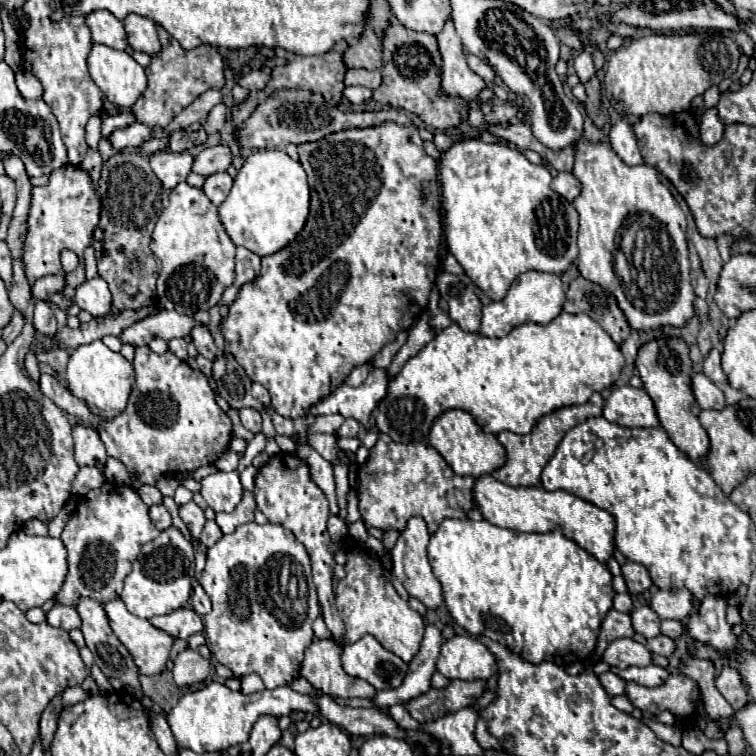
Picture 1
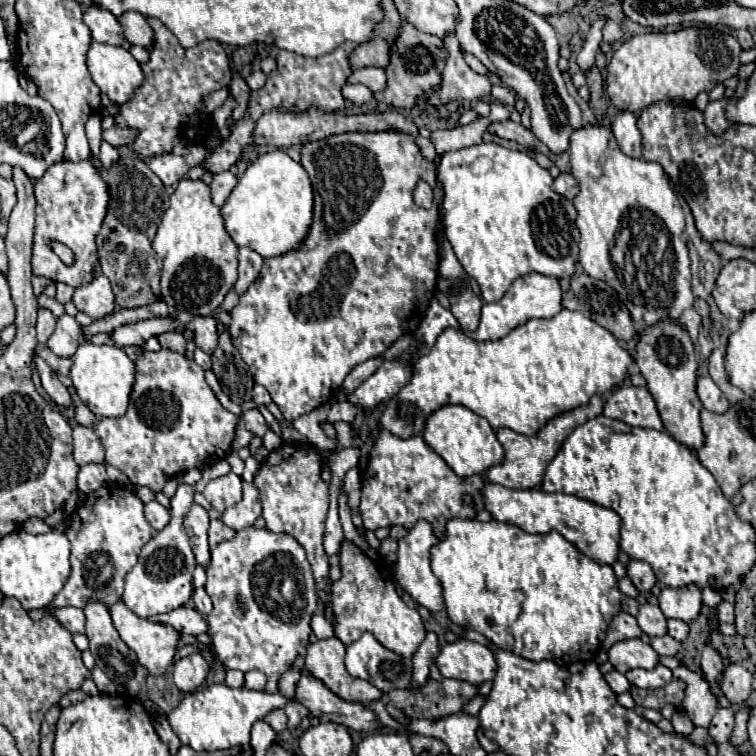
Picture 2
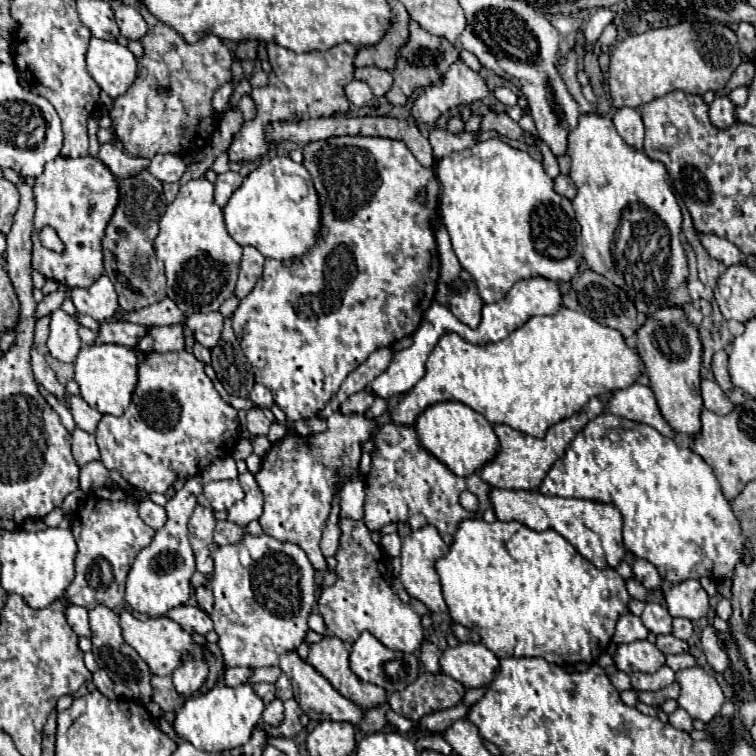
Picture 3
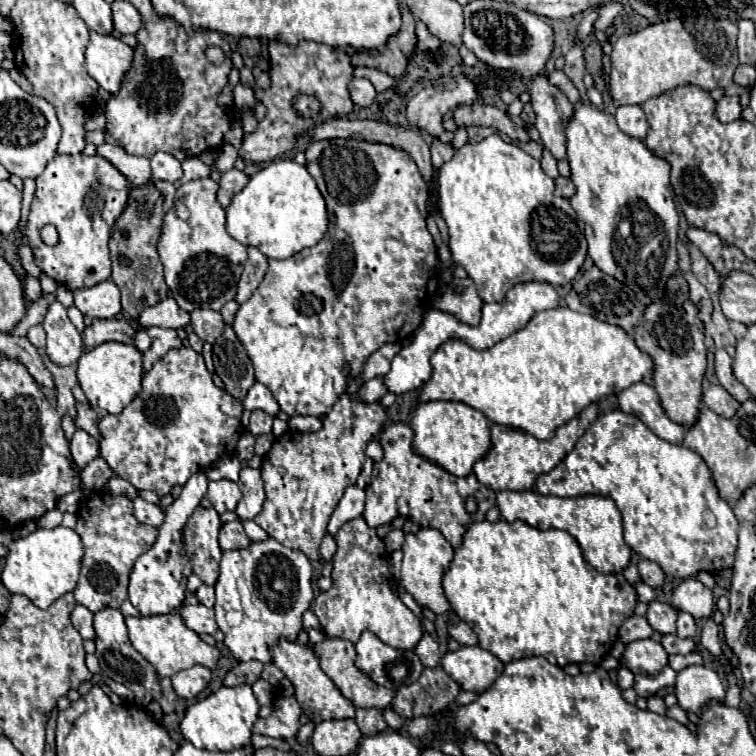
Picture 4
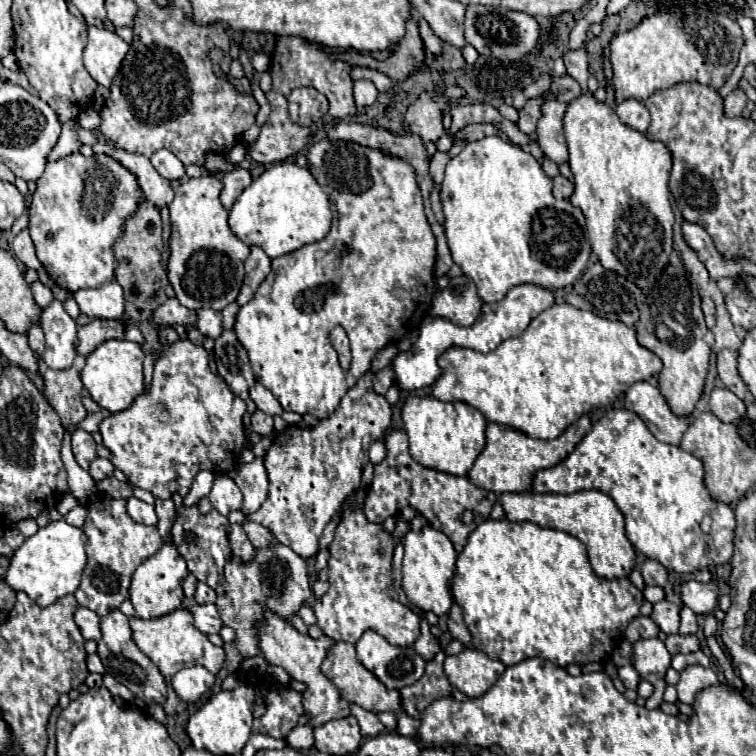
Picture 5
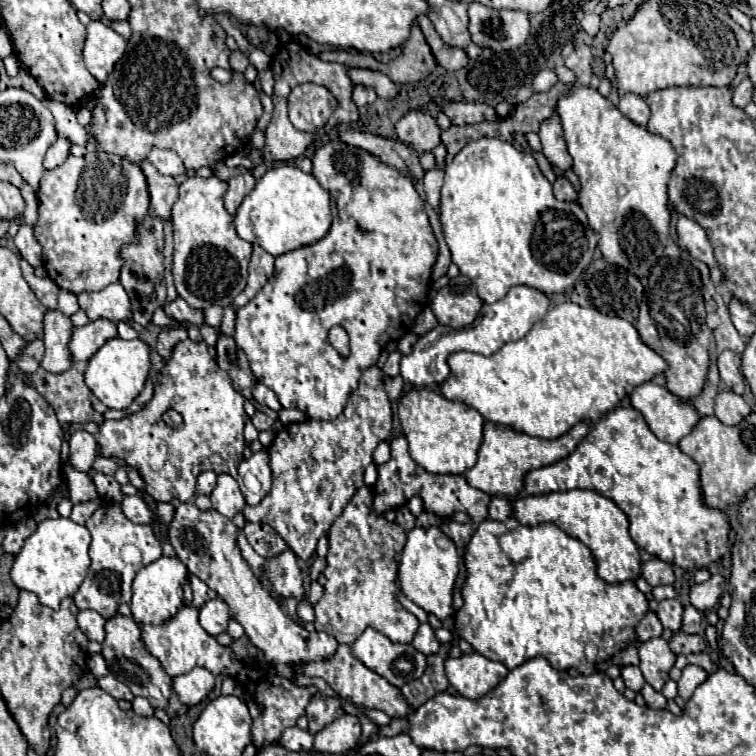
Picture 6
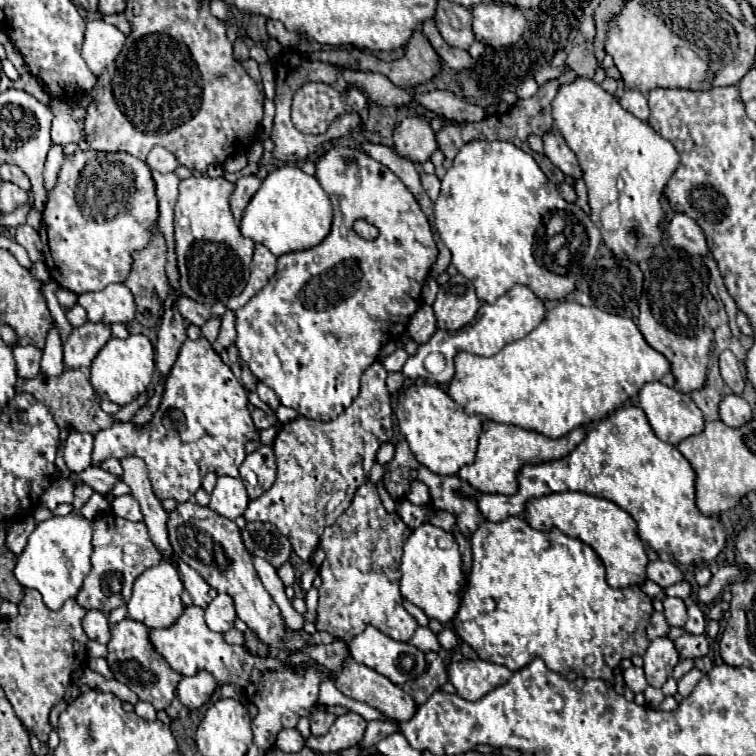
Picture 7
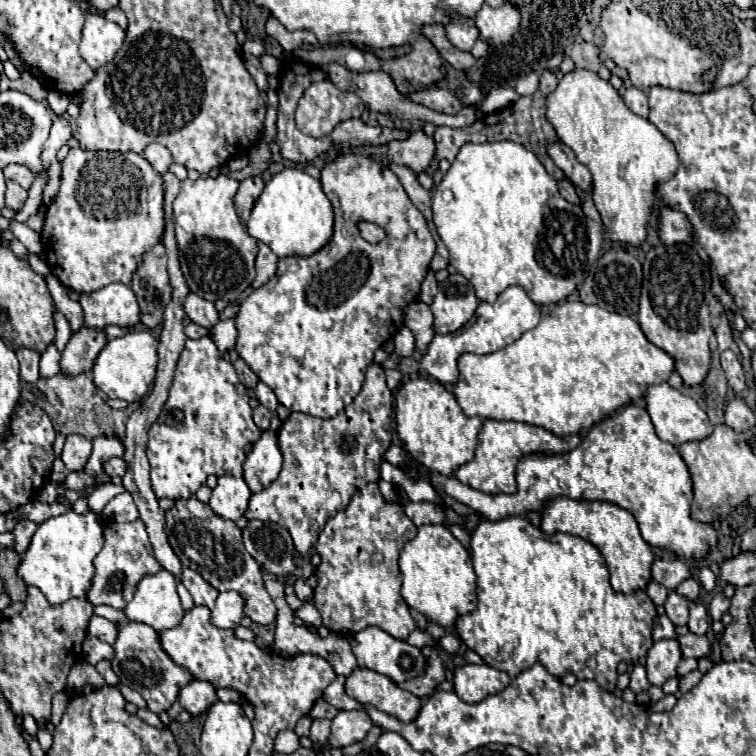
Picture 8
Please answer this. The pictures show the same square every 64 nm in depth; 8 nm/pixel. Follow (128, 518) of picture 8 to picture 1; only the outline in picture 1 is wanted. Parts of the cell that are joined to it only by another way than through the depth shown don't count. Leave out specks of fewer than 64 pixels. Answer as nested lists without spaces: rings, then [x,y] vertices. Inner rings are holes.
[[[154,504],[154,506],[150,506],[148,508],[148,512],[150,512],[150,520],[152,520],[152,524],[158,528],[158,530],[166,530],[168,526],[172,526],[172,518],[170,518],[170,514],[168,514],[168,510],[160,504]]]

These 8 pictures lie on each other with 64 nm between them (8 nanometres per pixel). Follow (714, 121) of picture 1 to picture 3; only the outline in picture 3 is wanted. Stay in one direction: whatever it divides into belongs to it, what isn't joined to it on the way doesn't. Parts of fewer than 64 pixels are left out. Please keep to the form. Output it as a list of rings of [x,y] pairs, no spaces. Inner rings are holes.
[[[718,96],[710,104],[710,120],[716,128],[728,128],[736,122],[736,106],[728,96]]]

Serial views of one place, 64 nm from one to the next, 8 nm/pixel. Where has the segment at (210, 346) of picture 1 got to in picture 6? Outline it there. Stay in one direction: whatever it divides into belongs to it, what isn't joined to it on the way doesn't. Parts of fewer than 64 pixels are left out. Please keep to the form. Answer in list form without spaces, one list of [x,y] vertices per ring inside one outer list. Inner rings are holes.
[[[212,306],[212,308],[206,308],[204,310],[204,316],[206,316],[206,324],[218,328],[220,326],[220,320],[222,320],[222,308],[220,306]]]

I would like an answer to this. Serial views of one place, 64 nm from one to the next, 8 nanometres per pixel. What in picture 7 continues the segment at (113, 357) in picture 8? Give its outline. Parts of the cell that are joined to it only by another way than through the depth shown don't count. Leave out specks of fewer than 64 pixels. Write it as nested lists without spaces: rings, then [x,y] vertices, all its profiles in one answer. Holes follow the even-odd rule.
[[[132,334],[124,340],[110,338],[108,344],[98,352],[90,366],[90,382],[98,396],[112,400],[120,406],[130,404],[134,398],[138,398],[142,392],[148,390],[148,384],[152,382],[154,374],[154,348],[148,336],[144,334]]]

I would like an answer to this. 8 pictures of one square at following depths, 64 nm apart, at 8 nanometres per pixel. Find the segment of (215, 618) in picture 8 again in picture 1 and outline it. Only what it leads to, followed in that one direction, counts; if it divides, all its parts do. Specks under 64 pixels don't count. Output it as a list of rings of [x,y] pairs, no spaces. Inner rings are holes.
[[[178,608],[166,616],[154,616],[150,618],[150,624],[168,632],[174,638],[188,638],[204,630],[202,616],[192,612],[192,608]]]

